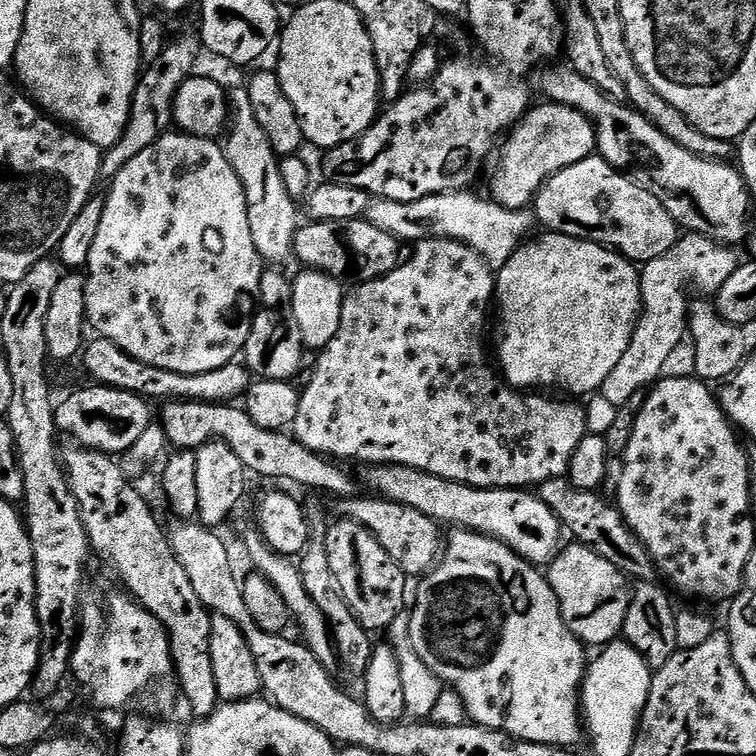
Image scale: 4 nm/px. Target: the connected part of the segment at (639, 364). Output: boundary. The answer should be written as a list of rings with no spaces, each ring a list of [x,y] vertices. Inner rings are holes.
[[[684,234],[662,258],[654,258],[643,265],[640,274],[640,303],[642,305],[640,321],[636,323],[636,329],[630,338],[630,346],[626,346],[626,354],[622,354],[618,366],[614,366],[610,378],[606,378],[606,382],[600,388],[599,395],[604,396],[606,402],[614,402],[614,406],[619,410],[626,402],[630,402],[630,398],[634,398],[634,394],[644,392],[665,375],[664,367],[667,366],[668,359],[675,354],[680,339],[683,336],[685,339],[688,332],[690,303],[688,304],[688,296],[684,291],[687,288],[697,288],[700,292],[715,294],[722,286],[722,282],[726,282],[726,278],[730,278],[730,274],[734,274],[734,270],[740,267],[742,260],[741,257],[736,257],[736,252],[735,247],[712,240],[708,236]]]

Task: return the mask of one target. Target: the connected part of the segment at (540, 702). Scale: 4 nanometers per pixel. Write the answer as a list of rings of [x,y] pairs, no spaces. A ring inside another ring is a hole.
[[[456,530],[453,536],[447,537],[442,548],[442,555],[430,571],[419,581],[416,588],[416,605],[412,608],[412,616],[408,620],[410,638],[414,650],[418,650],[418,658],[426,662],[426,666],[451,691],[456,692],[464,703],[467,719],[484,728],[492,728],[495,732],[508,732],[514,738],[534,742],[535,744],[554,744],[557,748],[571,749],[572,744],[582,740],[582,705],[580,693],[584,682],[584,673],[590,663],[589,657],[584,657],[585,645],[581,644],[570,629],[560,613],[560,603],[554,590],[548,584],[547,575],[537,565],[529,564],[523,560],[510,546],[503,544],[492,536],[484,536],[480,532]]]

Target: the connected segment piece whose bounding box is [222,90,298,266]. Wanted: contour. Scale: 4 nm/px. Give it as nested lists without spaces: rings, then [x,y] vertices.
[[[247,91],[232,92],[230,96],[230,127],[227,129],[226,137],[228,141],[223,141],[222,147],[228,155],[230,166],[234,166],[234,174],[244,187],[246,194],[246,206],[248,207],[248,217],[250,218],[250,234],[254,238],[254,246],[258,254],[269,265],[280,266],[287,256],[293,255],[296,247],[296,230],[298,221],[296,221],[296,204],[297,201],[290,194],[290,190],[284,181],[284,175],[280,169],[282,160],[277,156],[276,151],[270,146],[270,138],[266,138],[266,130],[258,126],[258,118],[254,116],[254,106]]]

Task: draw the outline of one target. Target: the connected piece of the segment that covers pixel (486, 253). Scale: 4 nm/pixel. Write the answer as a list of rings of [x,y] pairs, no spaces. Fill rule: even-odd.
[[[472,190],[443,192],[418,202],[377,199],[368,209],[366,219],[401,242],[425,238],[457,240],[470,246],[489,264],[502,265],[533,235],[532,227],[538,224],[535,211],[531,207],[507,208],[487,195],[475,196],[474,193]]]

